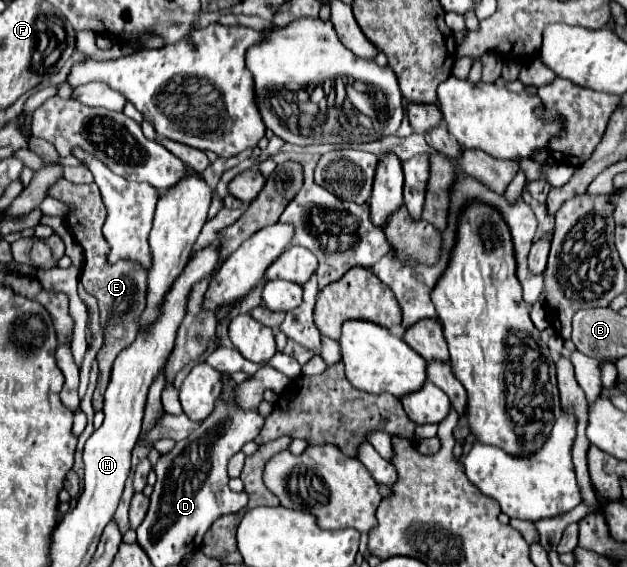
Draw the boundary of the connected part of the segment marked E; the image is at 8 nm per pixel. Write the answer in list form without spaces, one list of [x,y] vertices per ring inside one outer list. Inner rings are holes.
[[[58,179],[54,185],[50,185],[48,195],[60,199],[60,201],[68,201],[74,205],[74,211],[68,215],[68,227],[74,235],[74,239],[82,245],[84,249],[84,267],[82,267],[82,285],[84,289],[96,297],[98,301],[98,309],[100,309],[100,325],[104,331],[104,345],[96,355],[96,361],[100,365],[100,377],[98,377],[98,385],[96,391],[92,395],[92,407],[94,411],[102,411],[102,397],[106,391],[106,385],[110,381],[110,371],[112,371],[112,363],[116,359],[116,355],[128,347],[140,327],[140,317],[146,309],[146,293],[148,293],[148,273],[140,267],[134,265],[132,261],[118,261],[116,265],[112,265],[108,261],[108,245],[106,239],[102,235],[102,225],[106,219],[106,207],[102,203],[100,197],[100,189],[96,183],[90,185],[74,185],[66,179]]]

